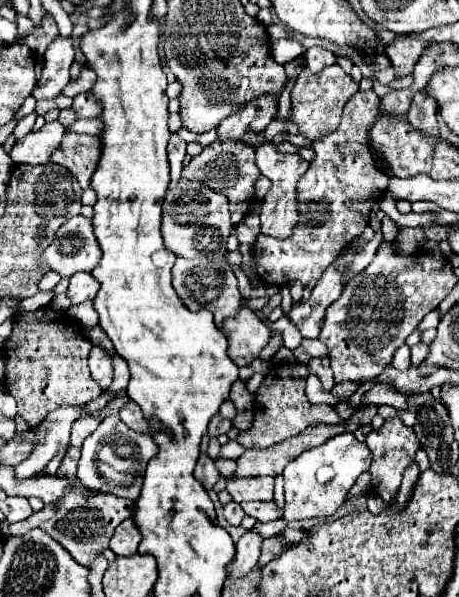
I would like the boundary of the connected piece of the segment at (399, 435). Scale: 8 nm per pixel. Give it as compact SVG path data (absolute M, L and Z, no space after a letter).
M398 416L396 418L390 418L384 422L384 426L376 432L370 432L368 438L366 438L366 444L374 456L372 460L372 466L370 466L370 476L372 476L372 490L382 496L382 500L386 504L390 504L398 490L400 490L400 484L402 484L402 476L404 476L404 470L414 462L414 456L420 448L418 444L418 438L414 436L414 430L408 428Z

